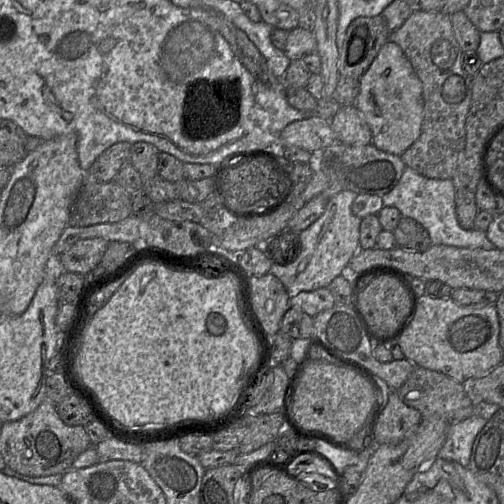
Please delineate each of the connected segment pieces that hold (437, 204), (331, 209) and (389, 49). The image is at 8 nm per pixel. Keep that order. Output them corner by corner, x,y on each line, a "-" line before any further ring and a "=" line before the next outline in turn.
406,166
397,185
381,197
383,206
395,207
400,211
402,217
412,218
420,223
429,233
432,245
485,250
496,248
487,238
486,231
466,230
460,226
455,208
455,187
451,179
428,178
=
343,190
329,199
324,213
299,236
299,256
289,265
273,263
269,273
278,278
290,297
300,292
327,288
338,276
346,274
346,266
360,249
361,220
352,212
352,204
358,194
=
387,40
359,78
359,86
354,105
371,129
372,143
401,157
419,138
424,111
422,83
401,47

